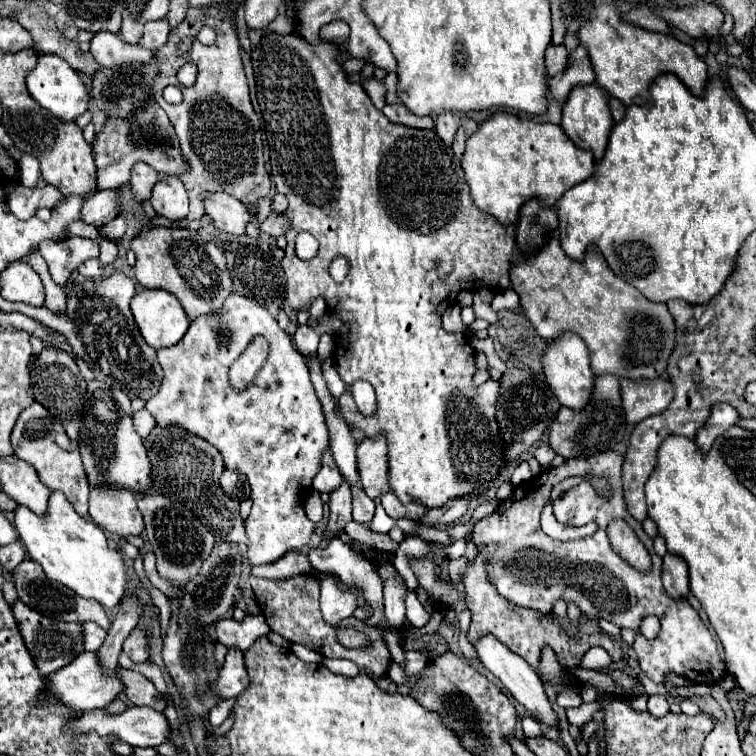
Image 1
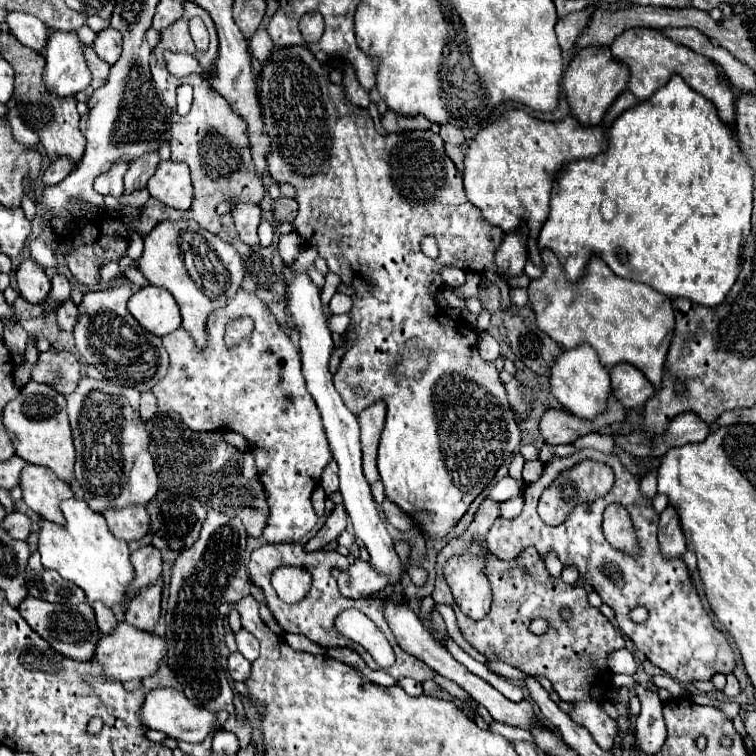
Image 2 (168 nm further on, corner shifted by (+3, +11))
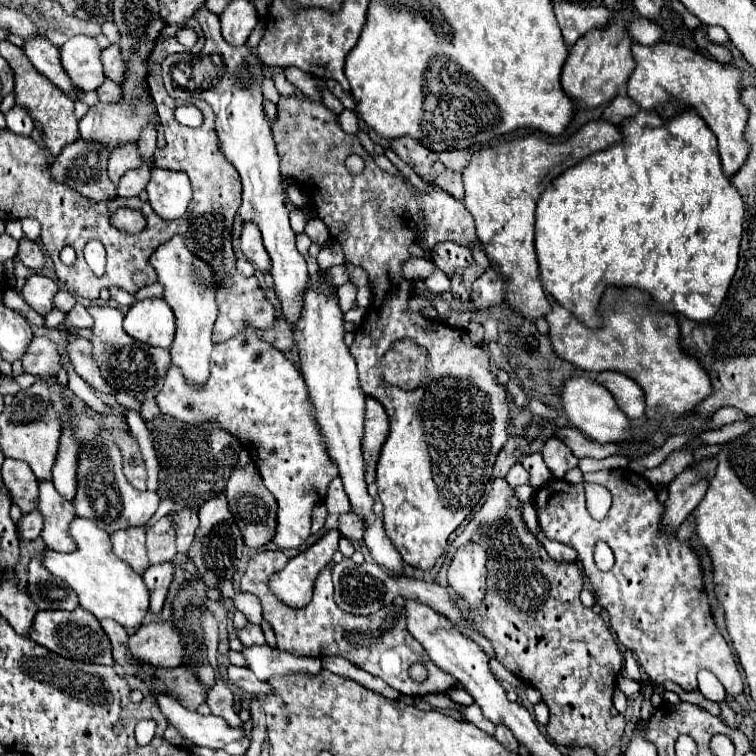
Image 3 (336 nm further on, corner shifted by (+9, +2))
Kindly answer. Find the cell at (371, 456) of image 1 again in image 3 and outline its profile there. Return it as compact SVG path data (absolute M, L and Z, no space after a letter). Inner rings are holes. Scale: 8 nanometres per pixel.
M367 398L367 412L365 412L365 434L363 434L363 458L365 458L365 482L375 482L375 464L381 452L381 446L389 432L389 420L385 408L375 400Z

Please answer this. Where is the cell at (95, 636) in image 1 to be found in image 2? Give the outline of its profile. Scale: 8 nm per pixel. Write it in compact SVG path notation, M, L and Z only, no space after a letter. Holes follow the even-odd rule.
M95 603L95 605L93 605L93 611L95 611L95 617L97 617L97 623L99 623L101 633L103 633L103 635L113 633L113 629L115 629L115 625L117 625L115 613L113 613L109 607L105 607L103 603Z

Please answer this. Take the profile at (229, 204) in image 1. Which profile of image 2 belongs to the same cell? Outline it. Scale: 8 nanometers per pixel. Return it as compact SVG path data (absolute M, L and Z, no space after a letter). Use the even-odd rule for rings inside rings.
M233 201L233 203L235 203L235 209L231 211L231 215L233 215L233 221L235 221L241 241L251 247L259 245L257 227L259 227L261 215L263 215L261 207L253 205L253 203L241 203L241 201Z

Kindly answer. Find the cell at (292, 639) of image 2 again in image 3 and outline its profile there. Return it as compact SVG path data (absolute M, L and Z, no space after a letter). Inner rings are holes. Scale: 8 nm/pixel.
M245 646L241 650L247 666L255 672L259 680L269 680L275 674L319 674L321 672L321 660L319 658L307 658L297 656L279 648L265 646Z

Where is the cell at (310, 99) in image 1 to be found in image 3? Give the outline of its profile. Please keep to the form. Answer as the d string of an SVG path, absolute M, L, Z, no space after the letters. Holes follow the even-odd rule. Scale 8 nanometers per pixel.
M281 96L279 102L277 102L277 120L271 124L271 132L273 132L273 140L275 140L275 144L277 144L277 154L279 154L279 158L281 158L281 176L283 176L283 178L291 178L303 192L307 192L305 196L311 200L311 206L315 206L315 208L313 208L315 218L319 218L319 220L329 228L331 242L337 242L337 244L343 246L345 264L363 268L363 270L369 274L369 282L373 284L373 288L371 288L373 300L371 300L369 314L367 314L367 326L361 326L361 328L357 330L357 336L355 336L355 340L353 340L353 344L351 344L351 356L353 356L355 362L357 362L357 372L359 372L359 382L361 382L363 392L365 392L367 396L379 400L379 402L383 404L387 416L389 416L389 436L387 436L387 440L385 440L385 444L383 444L383 450L381 450L381 454L379 454L377 480L375 480L377 486L379 486L379 500L383 502L385 534L387 534L387 538L393 542L393 546L399 550L401 558L403 558L407 564L411 564L411 566L415 566L415 568L421 568L421 570L431 570L431 568L435 566L437 558L445 552L447 538L451 536L451 532L467 518L467 514L475 508L475 504L479 502L479 498L481 498L483 492L485 492L485 486L487 486L487 482L489 482L489 478L491 478L491 472L493 472L493 466L495 466L495 460L497 460L497 454L501 452L501 448L503 448L505 442L509 440L509 434L507 434L507 426L509 426L509 406L507 406L507 404L509 404L509 402L507 402L507 392L505 392L505 388L503 388L501 384L497 384L497 380L495 380L493 374L491 374L489 354L483 350L481 344L475 344L475 342L469 338L467 332L461 332L459 328L451 328L451 326L445 326L445 324L443 324L443 332L435 332L435 328L437 328L435 322L431 322L429 318L423 318L423 316L417 314L417 312L411 312L409 300L413 298L413 282L403 276L401 268L403 268L403 264L405 264L407 260L413 258L413 254L409 252L411 246L419 246L421 250L425 250L425 248L433 250L439 242L455 242L455 244L459 244L459 246L463 246L463 248L467 248L467 250L471 250L471 248L475 248L475 246L481 248L481 242L477 240L477 234L475 234L473 216L465 210L465 206L463 206L461 200L457 200L457 198L453 198L449 192L441 190L433 180L427 180L427 182L425 182L427 192L417 192L417 196L415 196L411 182L409 182L401 172L399 172L399 174L383 172L383 170L371 160L371 156L363 150L363 146L361 146L361 142L357 140L357 136L355 136L355 134L347 134L347 132L341 128L341 124L337 122L337 114L335 114L333 110L325 108L323 104L313 104L313 100L309 100L307 96ZM351 154L363 156L365 168L363 168L361 174L351 174L351 172L347 170L345 160L347 160L347 156L351 156ZM405 338L411 338L411 340L415 340L417 344L421 344L421 346L425 348L425 352L415 352L415 354L413 354L415 366L423 368L423 370L419 370L419 372L423 374L423 384L391 384L391 382L389 382L391 378L401 378L401 376L405 376L407 372L411 372L411 370L405 370L405 368L409 368L409 366L395 366L395 370L391 370L391 366L389 366L389 368L387 368L387 384L385 384L385 382L383 382L381 360L383 360L383 356L393 348L395 342L405 340Z

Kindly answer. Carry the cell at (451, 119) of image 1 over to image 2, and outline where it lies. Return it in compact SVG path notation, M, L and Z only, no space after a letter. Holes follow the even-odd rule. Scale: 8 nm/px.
M441 125L441 133L439 135L443 137L445 143L453 143L453 145L461 145L465 141L463 131L453 127L453 125Z

